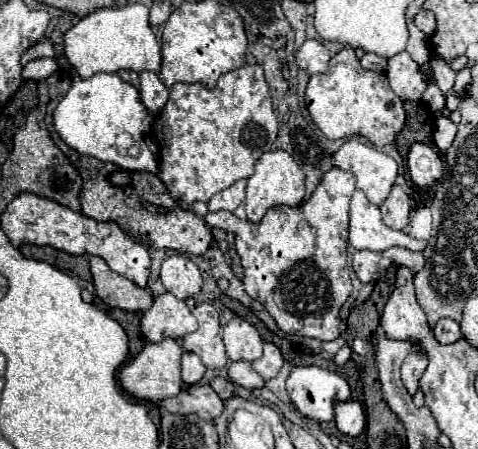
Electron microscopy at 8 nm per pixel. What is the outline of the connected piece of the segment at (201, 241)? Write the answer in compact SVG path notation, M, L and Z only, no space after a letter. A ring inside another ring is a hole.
M59 70L55 74L51 74L47 78L47 84L49 84L49 94L51 94L51 102L49 102L49 108L47 108L47 130L53 138L53 142L61 148L61 152L65 152L65 156L69 156L71 164L79 170L81 174L81 180L83 180L83 186L81 186L81 196L79 196L79 202L81 202L81 212L93 220L99 220L99 222L107 222L107 220L113 220L119 224L119 228L129 234L133 240L137 240L139 244L143 246L151 246L151 248L171 248L171 250L177 250L177 252L183 252L183 254L203 254L207 252L207 248L211 246L213 242L213 236L211 236L211 230L205 226L205 220L189 210L183 210L169 194L169 190L165 188L165 184L157 178L157 174L149 174L149 172L133 172L133 182L125 188L117 188L109 182L109 174L113 170L117 170L119 166L111 164L111 162L103 162L103 160L97 160L93 156L83 156L79 152L75 152L73 148L69 148L61 138L59 134L55 132L53 124L51 124L51 112L53 108L61 102L61 98L69 92L71 88L71 76L65 72L65 70ZM145 202L149 204L157 204L161 208L167 208L167 212L163 214L153 214L145 208Z

